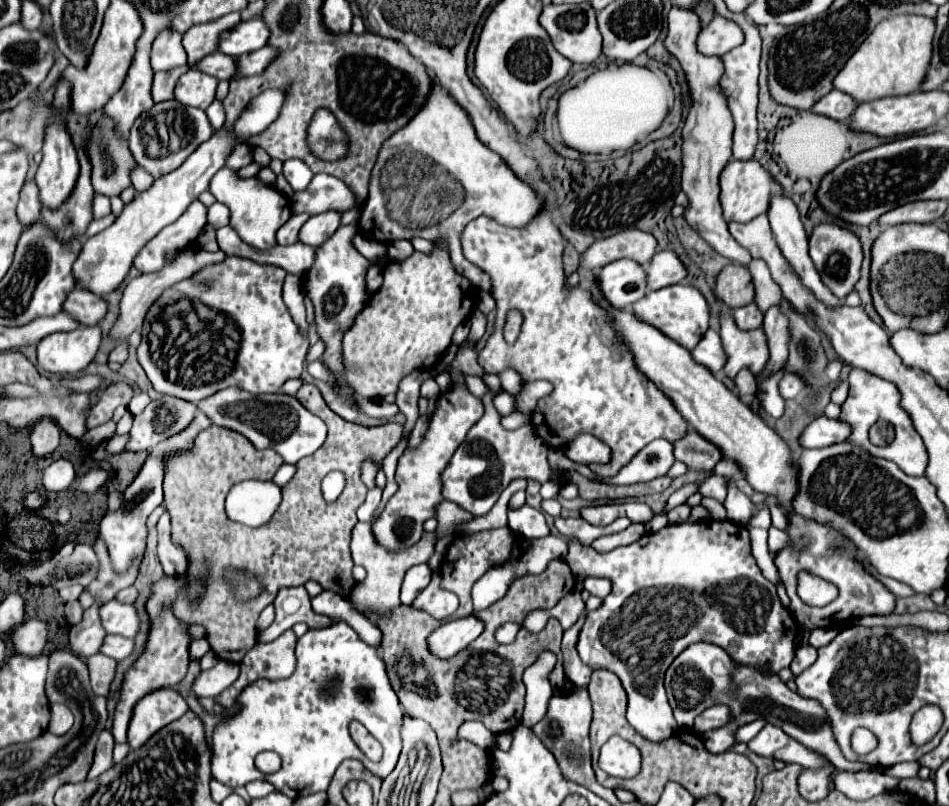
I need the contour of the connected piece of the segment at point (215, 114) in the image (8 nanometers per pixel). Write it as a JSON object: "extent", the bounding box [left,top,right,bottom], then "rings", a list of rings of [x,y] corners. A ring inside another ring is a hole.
{"extent":[206,100,226,130],"rings":[[[214,100],[206,108],[206,114],[208,114],[208,120],[210,120],[210,124],[212,124],[214,130],[218,130],[224,124],[224,120],[226,120],[226,112],[224,112],[224,106],[222,106],[220,100]]]}

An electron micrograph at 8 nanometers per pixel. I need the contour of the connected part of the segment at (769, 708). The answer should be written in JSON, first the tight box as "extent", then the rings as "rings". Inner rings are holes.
{"extent":[664,642,868,772],"rings":[[[696,642],[696,644],[690,644],[684,652],[680,652],[680,656],[674,658],[670,668],[666,670],[664,686],[668,692],[668,702],[674,710],[674,718],[680,728],[692,726],[692,720],[714,704],[728,704],[736,718],[732,724],[732,730],[760,718],[770,720],[772,724],[782,728],[788,736],[792,736],[806,748],[812,748],[814,752],[824,754],[840,770],[858,772],[868,768],[866,764],[848,762],[842,756],[840,746],[832,734],[832,724],[828,720],[828,714],[824,712],[824,706],[820,702],[802,698],[800,694],[790,692],[788,686],[778,676],[762,676],[758,670],[752,670],[752,668],[738,668],[736,678],[718,676],[712,670],[714,660],[726,660],[726,664],[734,664],[732,658],[720,646],[708,644],[708,642]]]}

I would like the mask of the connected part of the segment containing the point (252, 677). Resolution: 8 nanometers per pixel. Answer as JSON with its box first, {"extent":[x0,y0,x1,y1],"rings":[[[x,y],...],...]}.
{"extent":[216,630,296,710],"rings":[[[286,630],[280,638],[268,644],[256,642],[256,646],[240,662],[238,680],[216,696],[216,704],[220,704],[224,710],[230,710],[238,704],[238,696],[250,682],[256,682],[260,678],[266,680],[290,678],[296,670],[294,646],[296,634],[292,630]]]}

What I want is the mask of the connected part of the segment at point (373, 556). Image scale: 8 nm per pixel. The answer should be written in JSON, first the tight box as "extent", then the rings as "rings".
{"extent":[350,488,436,614],"rings":[[[370,488],[368,490],[364,503],[357,510],[358,524],[354,526],[352,530],[352,544],[350,544],[350,550],[352,550],[352,560],[354,564],[360,564],[366,568],[368,576],[362,584],[356,584],[354,592],[352,592],[352,608],[358,610],[358,612],[364,612],[364,610],[374,610],[378,614],[382,612],[388,612],[392,608],[396,608],[400,604],[400,589],[402,580],[404,580],[404,574],[408,568],[412,568],[414,564],[420,564],[420,562],[428,562],[428,558],[434,554],[434,538],[436,538],[436,532],[424,532],[422,538],[416,542],[416,546],[412,544],[410,548],[402,548],[402,550],[388,550],[384,548],[382,544],[376,542],[374,534],[372,534],[372,515],[374,509],[376,509],[382,498],[382,490],[380,488]]]}

